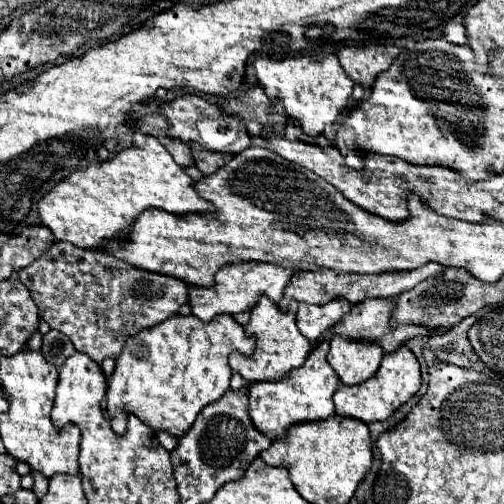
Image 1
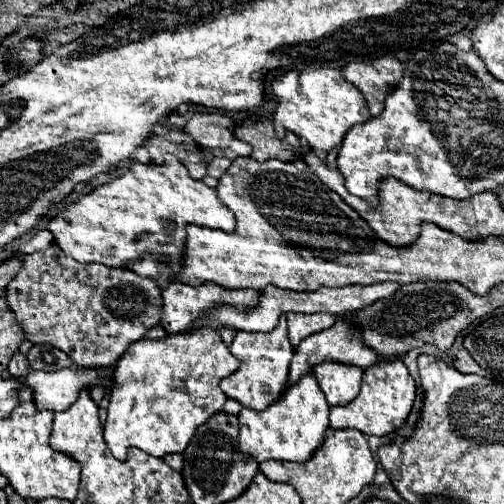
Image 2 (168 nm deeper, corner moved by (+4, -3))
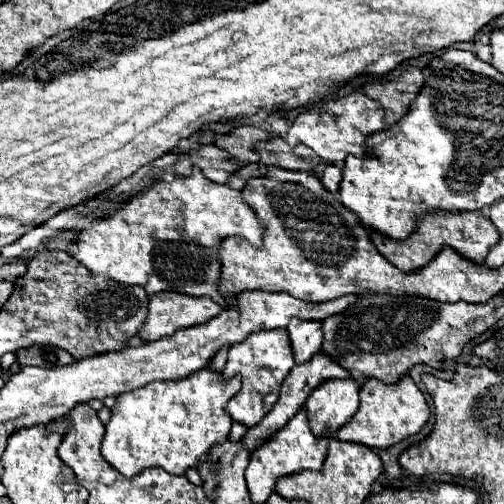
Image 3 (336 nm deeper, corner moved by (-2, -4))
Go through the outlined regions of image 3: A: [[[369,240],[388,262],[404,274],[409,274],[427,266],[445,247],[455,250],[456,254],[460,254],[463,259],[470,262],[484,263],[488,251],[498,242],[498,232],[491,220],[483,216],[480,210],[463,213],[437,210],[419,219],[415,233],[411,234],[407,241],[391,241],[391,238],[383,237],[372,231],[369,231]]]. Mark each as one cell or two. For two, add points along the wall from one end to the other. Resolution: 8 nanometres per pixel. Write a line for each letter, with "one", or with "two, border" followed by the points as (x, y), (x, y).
A: one

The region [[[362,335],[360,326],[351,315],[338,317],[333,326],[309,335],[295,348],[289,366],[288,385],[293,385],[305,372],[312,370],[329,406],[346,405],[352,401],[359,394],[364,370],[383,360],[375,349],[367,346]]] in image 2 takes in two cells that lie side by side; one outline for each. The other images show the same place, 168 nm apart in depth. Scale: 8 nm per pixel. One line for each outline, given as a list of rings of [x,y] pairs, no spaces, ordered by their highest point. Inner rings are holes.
[[[351,315],[338,317],[333,326],[314,335],[309,335],[295,348],[295,354],[289,366],[288,385],[293,385],[298,378],[305,375],[305,372],[309,372],[315,368],[315,365],[324,361],[358,365],[363,370],[369,368],[370,365],[379,363],[383,358],[377,354],[375,349],[367,346],[362,335],[360,326],[357,326]]]
[[[324,361],[315,365],[312,371],[329,406],[346,405],[359,394],[364,370],[358,365]]]

